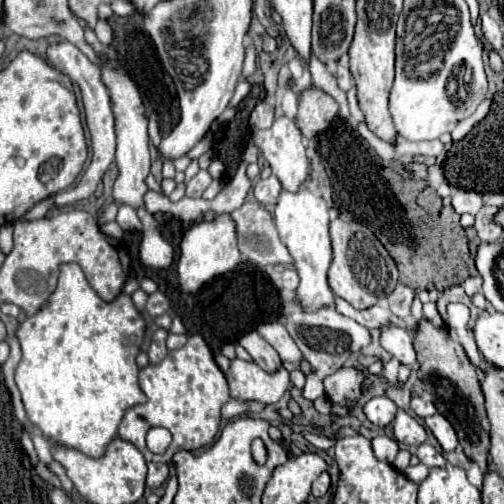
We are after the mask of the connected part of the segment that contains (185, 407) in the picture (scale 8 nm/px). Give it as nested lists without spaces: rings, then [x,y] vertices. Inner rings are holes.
[[[192,334],[182,348],[168,352],[168,356],[162,362],[148,364],[146,368],[142,368],[140,388],[148,396],[148,402],[130,408],[130,412],[124,414],[118,436],[134,444],[148,462],[170,464],[172,456],[180,450],[192,452],[208,446],[218,434],[222,424],[220,408],[230,400],[224,372],[214,362],[214,354],[200,334]],[[152,426],[168,428],[174,436],[170,448],[164,454],[152,454],[144,446],[146,432]]]

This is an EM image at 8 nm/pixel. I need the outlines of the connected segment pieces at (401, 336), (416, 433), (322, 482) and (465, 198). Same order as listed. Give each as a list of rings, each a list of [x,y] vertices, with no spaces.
[[[386,324],[380,328],[380,346],[390,352],[402,364],[414,366],[416,352],[412,348],[412,334],[396,324]]]
[[[400,408],[392,420],[392,428],[394,428],[394,438],[406,446],[420,446],[422,442],[426,442],[424,426],[420,426],[416,418],[412,418]]]
[[[324,472],[324,474],[320,474],[320,476],[314,480],[314,484],[312,484],[312,496],[314,496],[314,498],[320,498],[320,496],[324,496],[328,490],[330,490],[330,474]]]
[[[458,189],[457,194],[452,196],[452,206],[454,206],[454,210],[456,210],[458,214],[460,214],[460,212],[476,214],[476,210],[482,208],[482,196],[473,190]]]

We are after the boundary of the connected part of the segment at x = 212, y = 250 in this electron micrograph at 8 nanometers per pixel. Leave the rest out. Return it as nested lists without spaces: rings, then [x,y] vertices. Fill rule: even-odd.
[[[228,214],[216,216],[214,222],[196,222],[186,230],[180,242],[180,260],[178,260],[180,286],[184,292],[196,294],[212,278],[234,270],[238,262],[240,262],[240,250],[236,246],[236,228]]]

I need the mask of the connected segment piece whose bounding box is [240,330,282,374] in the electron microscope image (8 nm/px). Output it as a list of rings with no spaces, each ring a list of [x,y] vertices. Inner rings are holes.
[[[252,330],[250,334],[240,338],[240,344],[248,350],[248,354],[254,358],[254,362],[264,370],[264,372],[276,372],[282,366],[282,360],[278,352],[256,332]]]

